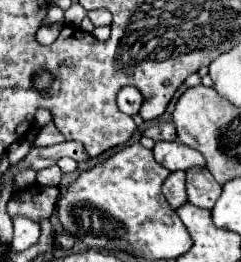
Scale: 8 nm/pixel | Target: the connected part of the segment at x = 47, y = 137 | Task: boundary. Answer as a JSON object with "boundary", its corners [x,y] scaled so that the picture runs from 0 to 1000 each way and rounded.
{"boundary":[[[207,466],[170,489],[145,531],[141,557],[207,557],[257,542],[270,542],[266,523],[237,500],[228,473]]]}

